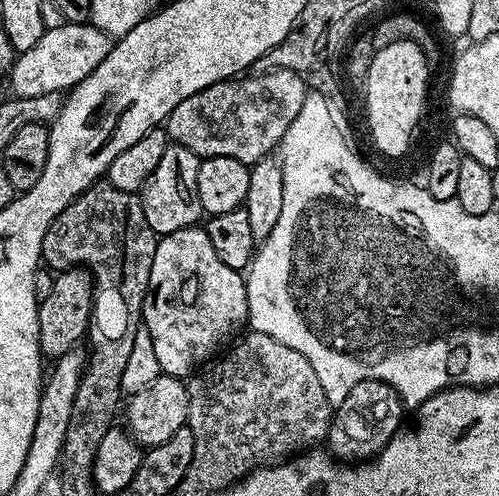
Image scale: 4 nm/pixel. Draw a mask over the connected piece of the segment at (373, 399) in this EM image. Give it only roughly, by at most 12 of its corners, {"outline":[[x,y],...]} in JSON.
{"outline":[[362,380],[335,407],[326,449],[349,464],[382,452],[405,421],[398,392]]}

